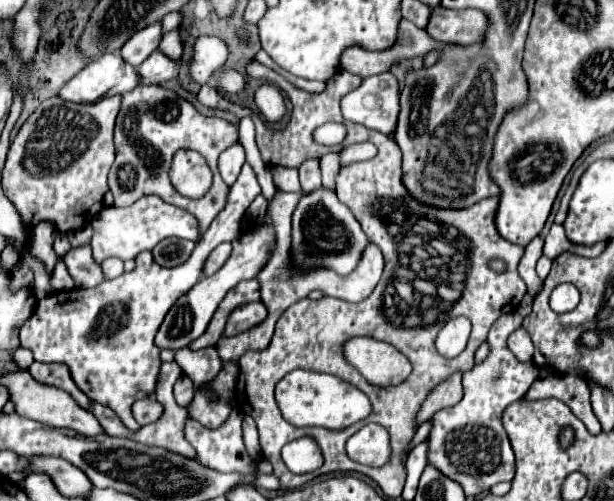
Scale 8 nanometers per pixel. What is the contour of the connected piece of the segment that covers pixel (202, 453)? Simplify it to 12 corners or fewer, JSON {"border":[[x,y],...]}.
{"border":[[242,413],[220,429],[188,419],[186,439],[200,463],[250,473],[242,441]]}

